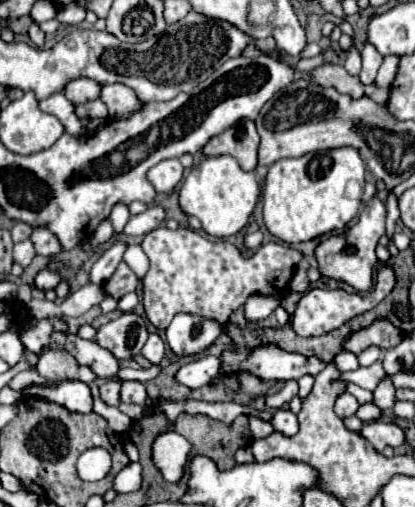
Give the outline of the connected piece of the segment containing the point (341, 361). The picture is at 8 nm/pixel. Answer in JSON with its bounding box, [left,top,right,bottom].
[334,350,360,372]

